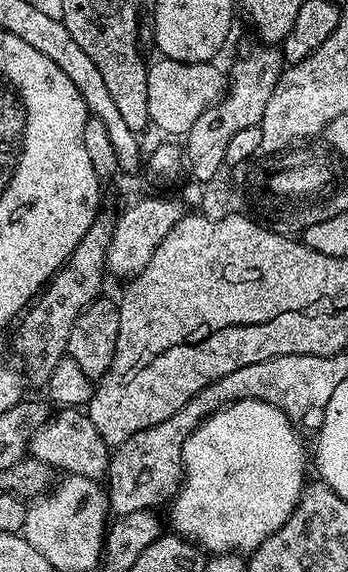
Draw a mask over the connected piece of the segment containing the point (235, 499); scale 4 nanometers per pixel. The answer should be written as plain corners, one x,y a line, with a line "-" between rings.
240,399
203,419
184,442
184,477
168,511
171,530
213,556
256,551
288,520
305,489
304,470
309,470
310,459
304,456
300,438
288,414
261,399

